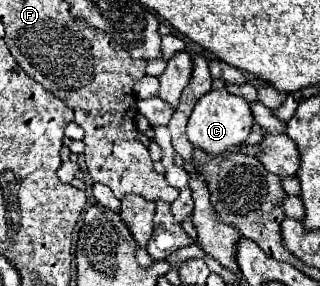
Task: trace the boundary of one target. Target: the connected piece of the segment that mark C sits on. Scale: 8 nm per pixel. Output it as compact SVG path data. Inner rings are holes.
M226 88L210 90L196 102L196 106L190 114L188 140L192 142L194 148L200 148L210 156L218 156L224 152L238 150L240 144L248 138L252 124L254 124L254 120L252 120L250 104L244 98L230 94Z

